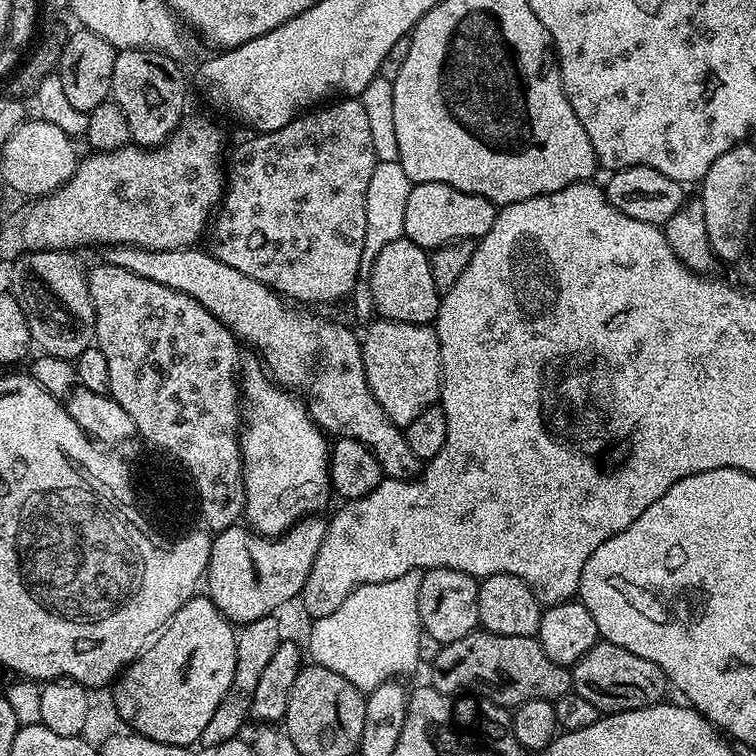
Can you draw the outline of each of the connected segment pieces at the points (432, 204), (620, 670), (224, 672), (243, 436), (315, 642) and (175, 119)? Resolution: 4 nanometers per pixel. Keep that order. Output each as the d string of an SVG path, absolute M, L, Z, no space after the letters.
M442 182L413 184L410 198L406 198L406 222L403 239L414 242L419 248L435 250L452 240L475 240L486 235L494 226L498 208L478 194L446 186Z
M600 640L578 663L571 665L572 691L582 694L586 702L594 702L601 713L629 712L661 703L670 692L666 674L654 662L622 650L609 640Z
M207 595L193 596L172 615L168 627L149 643L115 681L112 694L121 721L135 735L145 736L159 744L173 744L179 748L195 745L202 730L210 723L214 710L218 710L218 702L226 698L230 682L234 682L235 661L236 632L233 625L216 609Z
M244 360L242 364L239 444L244 473L243 515L259 535L279 538L299 520L319 513L330 497L330 440L313 422L307 403L269 379L265 369L253 360Z
M414 571L402 574L402 578L394 578L390 582L364 584L361 588L355 588L346 598L346 602L342 602L342 606L338 606L338 610L334 610L334 614L326 614L322 618L311 621L310 626L312 626L312 629L308 632L308 648L306 644L307 655L315 663L326 666L326 670L334 670L334 674L342 674L342 678L346 678L346 682L350 682L355 688L360 689L365 694L374 691L382 682L403 677L403 672L410 671L420 660L420 636L422 640L422 629L420 627L420 615L418 614L418 590L421 586L422 575L419 571Z
M121 49L117 53L111 97L121 106L135 145L156 147L180 126L186 102L186 82L179 68L179 63L171 56L152 49Z

